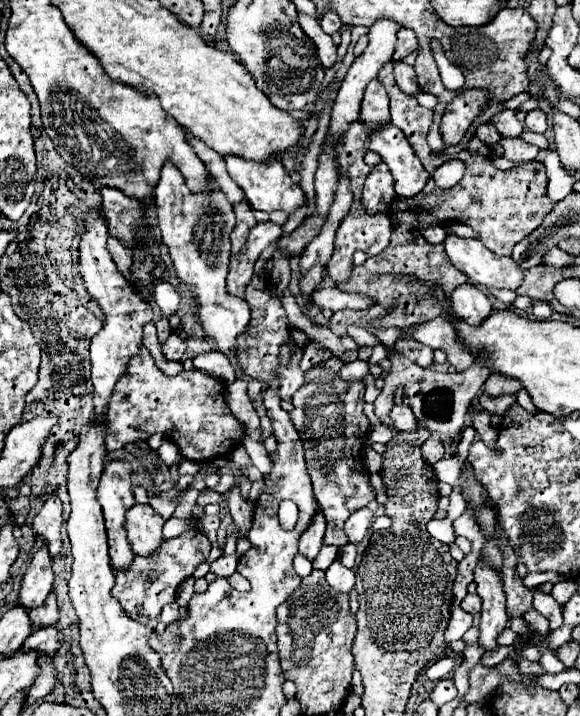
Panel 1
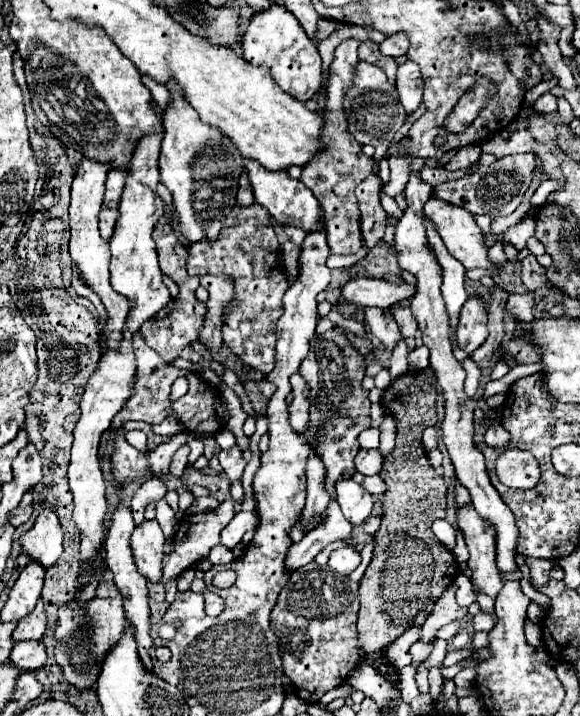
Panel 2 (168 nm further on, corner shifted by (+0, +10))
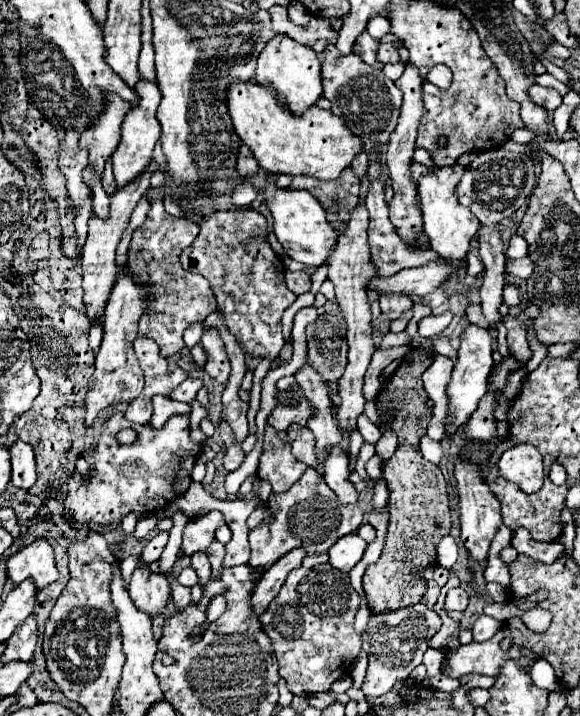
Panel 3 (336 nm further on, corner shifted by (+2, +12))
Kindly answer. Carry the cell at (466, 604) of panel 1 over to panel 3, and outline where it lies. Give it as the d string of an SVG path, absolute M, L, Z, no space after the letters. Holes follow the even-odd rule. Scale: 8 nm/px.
M463 586L451 588L451 590L447 592L445 610L459 610L459 612L463 612L463 610L467 608L467 604L469 604L469 594L467 594L467 590L465 590Z

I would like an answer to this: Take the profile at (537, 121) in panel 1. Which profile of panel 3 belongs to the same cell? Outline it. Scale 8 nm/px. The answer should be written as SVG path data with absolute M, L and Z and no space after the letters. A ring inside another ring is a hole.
M533 84L533 88L529 88L529 96L531 100L535 100L535 104L547 110L555 110L561 106L561 94L553 88L543 88L539 84Z

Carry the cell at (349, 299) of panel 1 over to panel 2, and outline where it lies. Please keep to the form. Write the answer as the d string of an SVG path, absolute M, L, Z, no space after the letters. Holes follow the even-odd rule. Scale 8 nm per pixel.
M355 278L345 282L337 288L349 302L361 304L361 306L375 306L375 308L391 308L393 304L411 298L415 294L415 286L401 282L391 284L377 278Z

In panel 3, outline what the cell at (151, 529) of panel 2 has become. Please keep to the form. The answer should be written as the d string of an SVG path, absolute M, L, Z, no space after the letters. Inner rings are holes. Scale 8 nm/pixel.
M139 558L139 564L129 582L129 596L137 608L145 610L149 616L155 616L163 612L169 594L169 582L165 574L151 572L149 564L143 564Z

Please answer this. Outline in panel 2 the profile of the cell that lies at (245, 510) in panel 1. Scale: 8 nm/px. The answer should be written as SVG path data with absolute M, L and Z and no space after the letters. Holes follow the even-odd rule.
M237 444L233 448L229 448L229 450L221 450L217 458L219 458L221 466L223 466L223 472L229 476L229 480L239 480L241 478L243 468L245 468L247 462L243 460L241 450L239 450Z

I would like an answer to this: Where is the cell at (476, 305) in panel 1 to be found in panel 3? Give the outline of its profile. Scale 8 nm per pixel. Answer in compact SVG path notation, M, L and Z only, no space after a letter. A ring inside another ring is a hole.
M467 324L463 334L461 334L461 346L459 346L459 360L453 368L451 382L447 386L447 396L449 396L449 418L445 424L445 434L451 436L459 430L459 426L477 410L479 400L487 394L487 376L493 368L493 358L491 358L491 334L487 328Z

